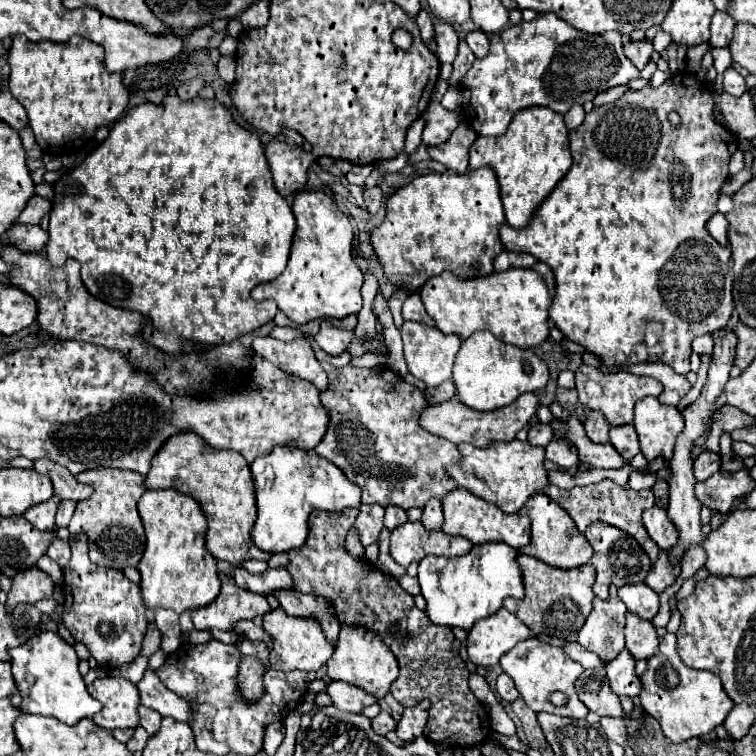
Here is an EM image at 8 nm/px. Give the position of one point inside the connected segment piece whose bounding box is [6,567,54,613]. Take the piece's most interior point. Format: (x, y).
(30, 586)

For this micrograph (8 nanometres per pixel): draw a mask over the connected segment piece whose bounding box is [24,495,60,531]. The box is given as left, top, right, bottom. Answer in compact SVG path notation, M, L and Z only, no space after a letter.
M54 495L52 499L36 505L36 507L30 507L24 517L40 531L52 531L54 529L54 515L56 515L56 507L58 507L60 499Z

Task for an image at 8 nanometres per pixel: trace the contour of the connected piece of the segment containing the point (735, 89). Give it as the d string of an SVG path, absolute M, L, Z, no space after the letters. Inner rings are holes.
M728 67L726 73L724 73L724 91L734 95L734 97L740 97L748 91L748 87L744 83L744 77L734 67Z

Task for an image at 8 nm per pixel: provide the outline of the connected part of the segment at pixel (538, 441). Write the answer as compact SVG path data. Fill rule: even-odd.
M536 423L530 427L528 431L528 443L532 445L540 445L540 447L546 447L550 441L552 441L552 429L550 425L544 425L544 423Z

